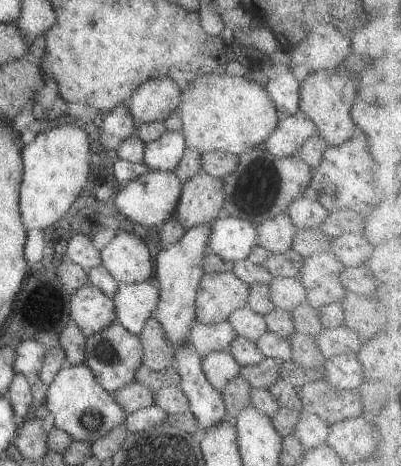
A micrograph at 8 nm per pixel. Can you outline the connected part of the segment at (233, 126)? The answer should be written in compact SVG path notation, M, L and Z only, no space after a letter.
M202 74L200 77L195 77L190 85L184 88L180 92L180 103L177 107L177 112L181 121L181 134L184 138L185 148L180 158L180 161L176 164L176 167L171 171L183 184L189 177L192 177L194 174L198 174L201 171L201 154L206 152L224 152L227 154L234 154L239 156L242 152L247 152L248 149L255 147L260 147L261 143L272 133L272 130L276 127L278 120L276 119L276 108L275 105L270 101L270 98L267 96L267 93L264 91L263 86L259 83L256 83L254 80L247 80L243 76L230 76L228 74Z

